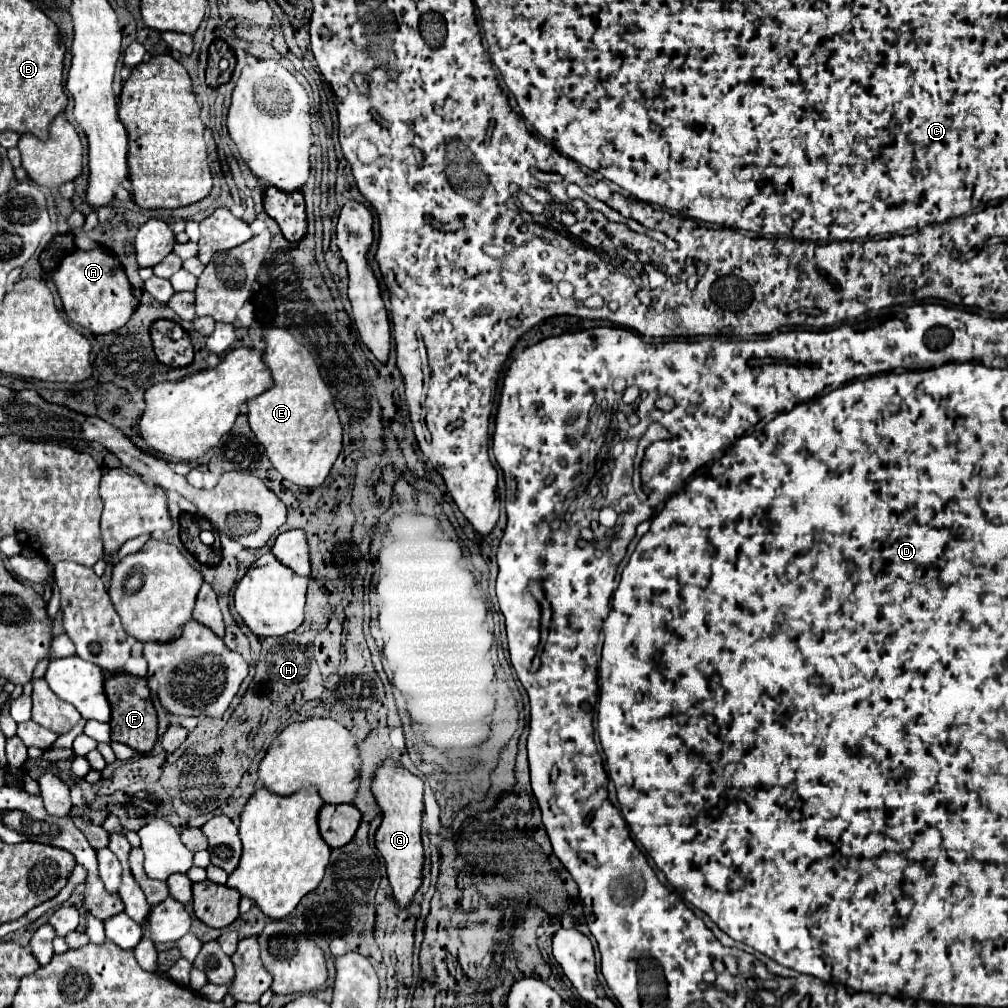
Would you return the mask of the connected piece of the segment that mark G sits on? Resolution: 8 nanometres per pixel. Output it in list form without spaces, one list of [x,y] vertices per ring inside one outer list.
[[[379,766],[373,780],[373,796],[383,810],[383,822],[375,834],[375,844],[385,858],[387,878],[391,882],[395,902],[399,908],[407,908],[423,882],[425,850],[421,842],[421,816],[423,816],[423,782],[401,766]]]

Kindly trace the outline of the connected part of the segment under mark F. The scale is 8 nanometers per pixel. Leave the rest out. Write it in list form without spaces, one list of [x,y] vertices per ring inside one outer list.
[[[115,674],[105,680],[107,698],[111,702],[111,740],[123,742],[137,752],[151,752],[157,742],[157,712],[151,704],[151,692],[145,678],[133,678],[129,674]]]

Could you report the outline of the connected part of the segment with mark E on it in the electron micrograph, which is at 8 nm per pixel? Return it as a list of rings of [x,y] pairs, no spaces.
[[[283,328],[267,330],[265,342],[267,342],[267,348],[265,348],[263,360],[269,366],[275,384],[265,394],[247,402],[249,404],[247,416],[249,416],[251,430],[255,432],[257,440],[265,446],[271,464],[283,478],[291,480],[297,486],[321,486],[325,482],[325,478],[329,476],[329,472],[341,452],[341,446],[343,446],[341,422],[339,422],[337,410],[333,406],[331,392],[329,392],[327,384],[323,382],[319,368],[317,368],[313,356],[309,354],[309,350],[303,344],[299,344],[287,330],[283,330]]]

